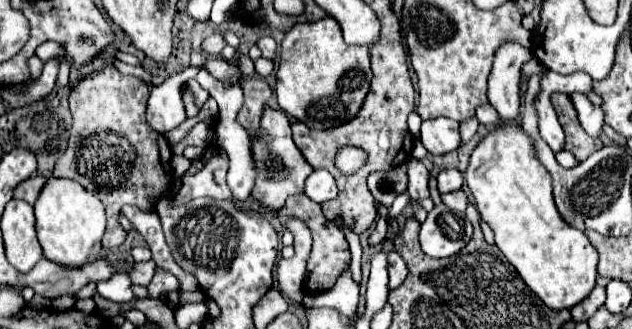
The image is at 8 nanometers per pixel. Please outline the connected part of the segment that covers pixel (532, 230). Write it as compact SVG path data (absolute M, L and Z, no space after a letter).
M506 43L498 49L494 57L494 65L488 77L488 103L496 109L500 123L496 129L492 129L472 151L466 169L466 183L474 195L476 207L480 211L482 221L486 221L496 237L496 247L502 251L502 255L514 265L514 269L520 273L524 283L546 303L550 309L572 309L582 299L590 295L590 291L596 285L596 265L598 265L598 251L590 241L584 237L582 231L566 225L562 221L554 199L552 199L552 181L550 173L542 163L538 163L538 157L534 153L534 143L518 123L520 115L520 67L522 63L532 59L532 51L518 45L518 43Z

